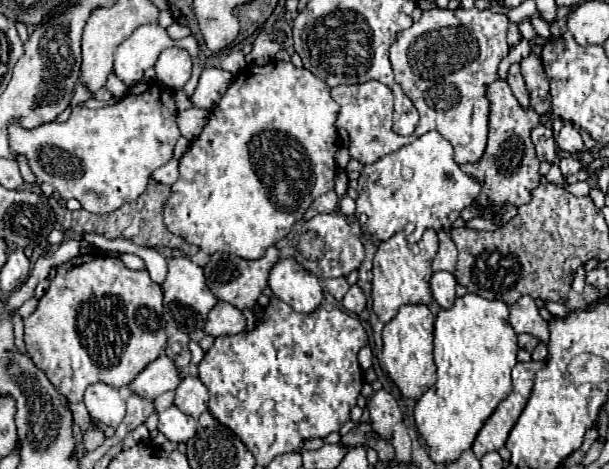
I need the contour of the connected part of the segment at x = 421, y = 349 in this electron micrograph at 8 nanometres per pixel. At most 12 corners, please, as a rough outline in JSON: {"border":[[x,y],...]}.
{"border":[[402,306],[384,326],[382,364],[406,398],[434,386],[434,320]]}

